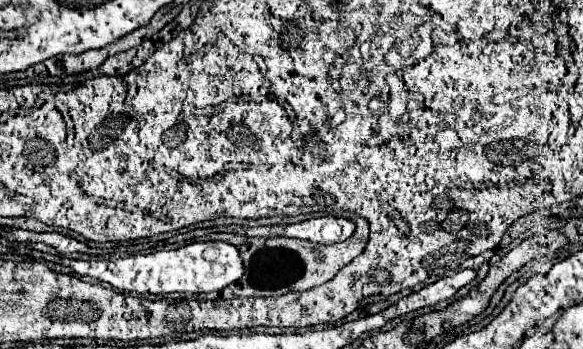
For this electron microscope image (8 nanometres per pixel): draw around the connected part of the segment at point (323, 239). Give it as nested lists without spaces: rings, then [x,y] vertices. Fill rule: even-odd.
[[[323,216],[323,218],[311,218],[305,222],[281,226],[281,228],[285,228],[283,236],[289,236],[289,238],[301,238],[301,240],[319,242],[319,244],[335,244],[349,238],[355,232],[355,222],[349,218]]]

